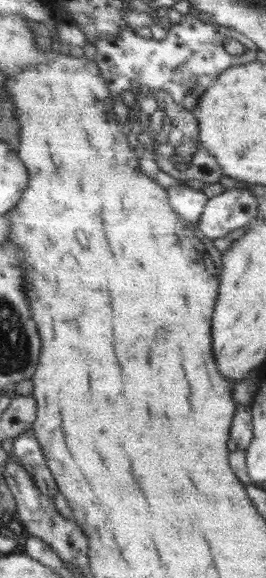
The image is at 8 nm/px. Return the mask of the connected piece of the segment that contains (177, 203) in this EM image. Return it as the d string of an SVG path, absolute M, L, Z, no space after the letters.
M186 185L168 187L166 191L173 211L195 225L209 200L207 196L204 196L200 190Z

